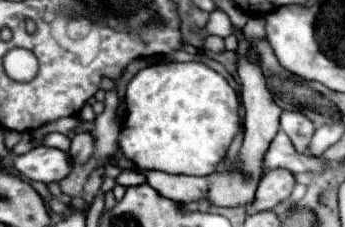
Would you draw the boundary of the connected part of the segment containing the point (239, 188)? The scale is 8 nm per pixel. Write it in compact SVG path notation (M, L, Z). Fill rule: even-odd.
M241 53L239 55L239 79L241 79L241 101L243 101L243 107L245 107L245 119L243 119L243 125L245 125L245 139L243 139L243 145L241 145L241 151L239 155L235 157L233 165L225 171L217 171L217 173L211 173L207 177L189 177L189 175L169 175L169 173L163 173L163 171L143 171L147 175L147 183L153 185L153 189L157 189L157 193L161 193L163 197L169 197L169 199L175 199L175 201L181 201L181 203L187 203L187 201L197 201L197 203L209 203L209 205L215 205L215 207L245 207L249 203L255 201L255 191L257 191L257 185L263 177L263 155L267 153L273 137L277 135L279 131L279 115L281 115L281 107L273 101L273 95L269 93L267 85L265 85L265 77L261 77L261 69L257 69L257 65L249 65L247 61L241 61Z

